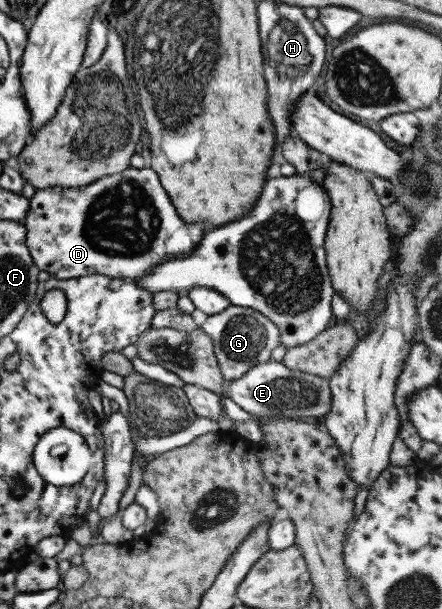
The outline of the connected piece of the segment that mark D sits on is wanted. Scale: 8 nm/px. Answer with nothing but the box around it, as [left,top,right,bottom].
[21,166,204,281]

